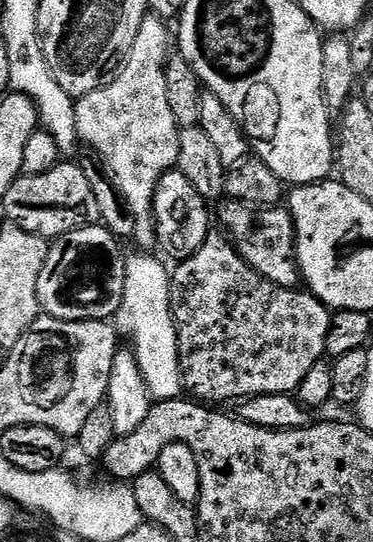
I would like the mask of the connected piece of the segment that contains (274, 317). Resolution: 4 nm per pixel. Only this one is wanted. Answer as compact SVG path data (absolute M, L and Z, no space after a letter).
M216 230L209 231L198 251L191 253L187 258L181 259L184 261L177 268L174 268L171 273L172 312L174 319L176 319L176 333L180 343L180 369L184 375L185 389L193 397L204 402L216 402L212 400L237 400L238 402L243 398L261 396L262 394L295 393L302 386L302 378L306 378L306 374L310 374L312 367L325 359L333 313L311 292L307 290L294 292L296 290L291 287L275 284L263 277L262 274L256 273L240 256L240 252L233 241L223 231L220 232L216 232Z

